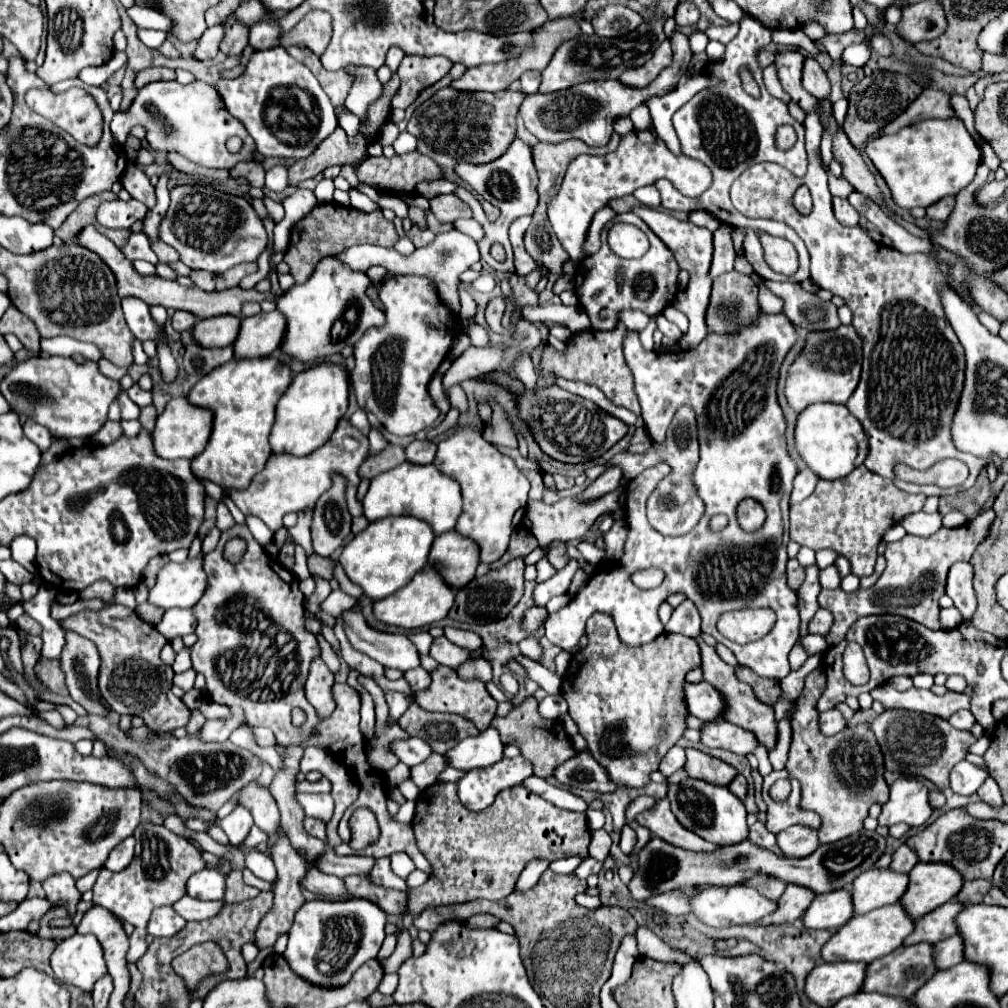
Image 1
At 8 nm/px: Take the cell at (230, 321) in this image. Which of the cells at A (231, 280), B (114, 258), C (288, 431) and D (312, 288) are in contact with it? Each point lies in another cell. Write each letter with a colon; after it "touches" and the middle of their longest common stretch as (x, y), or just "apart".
A: apart
B: touches (219, 315)
C: apart
D: apart

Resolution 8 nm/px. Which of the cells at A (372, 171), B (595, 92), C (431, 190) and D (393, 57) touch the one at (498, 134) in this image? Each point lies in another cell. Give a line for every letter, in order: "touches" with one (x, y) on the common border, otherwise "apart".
A: touches (432, 161)
B: touches (519, 105)
C: touches (451, 180)
D: apart

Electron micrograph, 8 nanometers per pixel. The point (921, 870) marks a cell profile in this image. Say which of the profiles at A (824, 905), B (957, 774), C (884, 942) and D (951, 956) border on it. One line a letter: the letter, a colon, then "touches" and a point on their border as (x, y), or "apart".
A: apart
B: apart
C: touches (905, 911)
D: apart

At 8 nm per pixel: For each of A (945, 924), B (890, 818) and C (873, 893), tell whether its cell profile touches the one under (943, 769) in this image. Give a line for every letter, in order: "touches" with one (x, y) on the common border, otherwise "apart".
A: apart
B: touches (915, 777)
C: apart

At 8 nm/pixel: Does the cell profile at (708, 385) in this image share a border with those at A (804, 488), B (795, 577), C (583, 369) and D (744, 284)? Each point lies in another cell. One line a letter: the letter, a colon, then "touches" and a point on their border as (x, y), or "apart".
A: touches (792, 488)
B: touches (786, 578)
C: touches (631, 374)
D: touches (739, 333)

